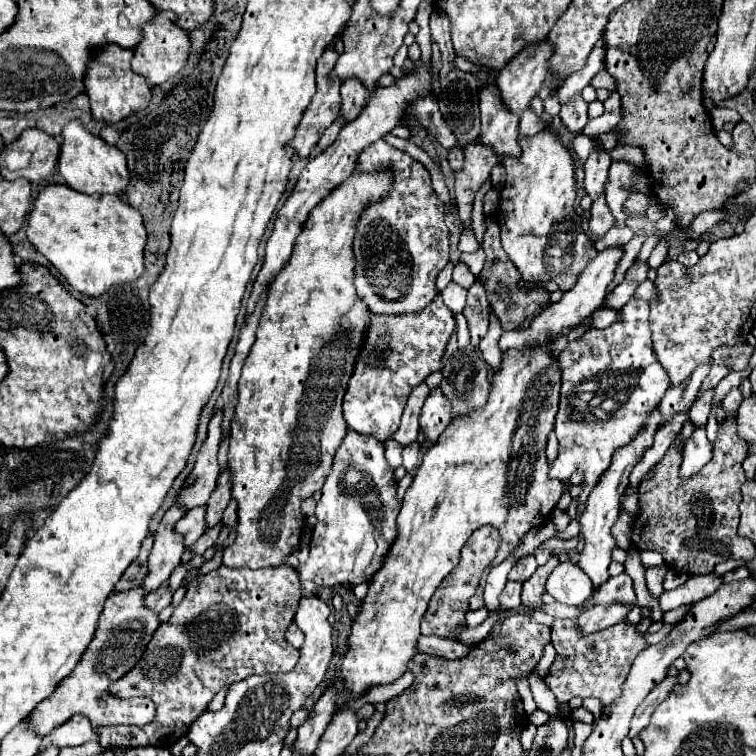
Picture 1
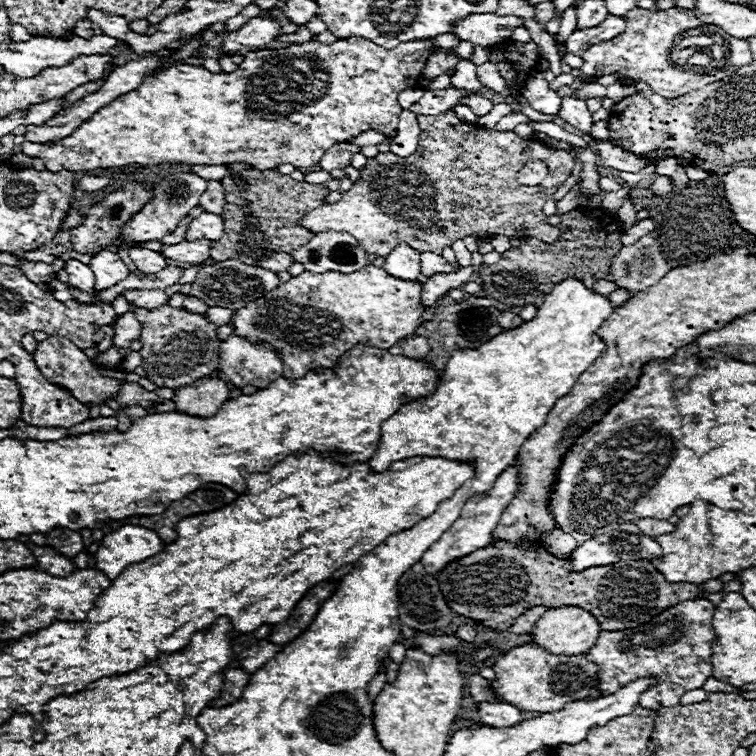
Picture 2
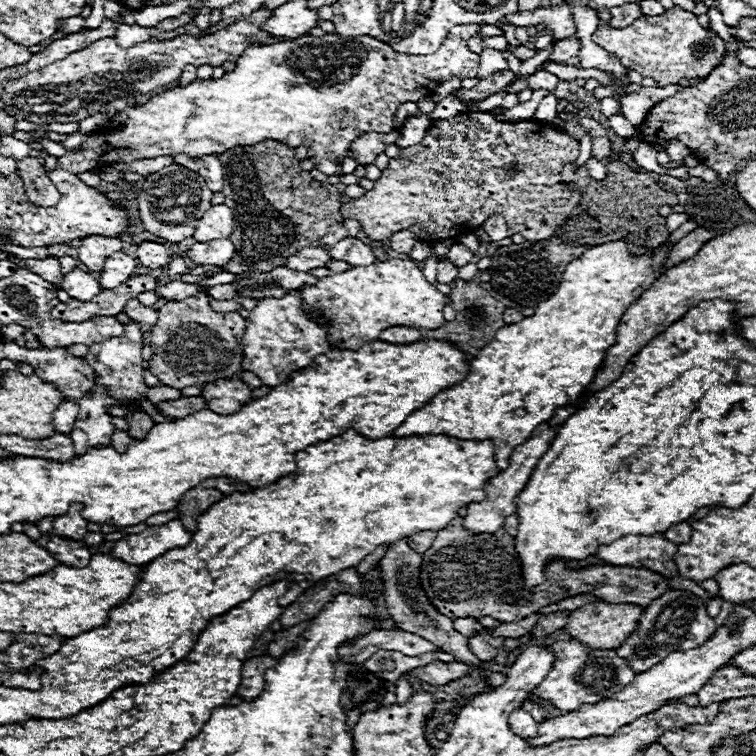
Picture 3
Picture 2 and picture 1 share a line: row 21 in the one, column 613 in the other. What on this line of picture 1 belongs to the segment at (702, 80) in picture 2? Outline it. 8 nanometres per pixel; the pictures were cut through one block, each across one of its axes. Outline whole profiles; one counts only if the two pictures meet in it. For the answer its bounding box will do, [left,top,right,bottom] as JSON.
[546,618,644,704]

